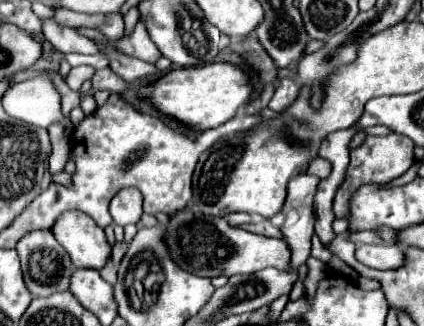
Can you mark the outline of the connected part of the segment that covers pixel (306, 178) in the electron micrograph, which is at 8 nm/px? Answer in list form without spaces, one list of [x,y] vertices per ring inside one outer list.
[[[296,175],[288,183],[288,197],[282,207],[286,215],[280,227],[286,243],[292,251],[292,265],[302,265],[310,257],[310,239],[314,235],[314,195],[320,177],[316,175]]]

